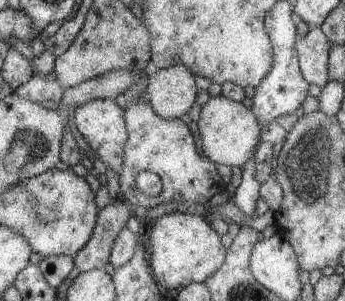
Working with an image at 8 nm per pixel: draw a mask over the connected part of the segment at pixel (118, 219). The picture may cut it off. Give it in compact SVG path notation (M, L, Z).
M110 202L99 211L98 226L94 228L90 242L73 256L74 267L80 273L103 269L108 262L117 235L129 218L129 210L123 202Z

